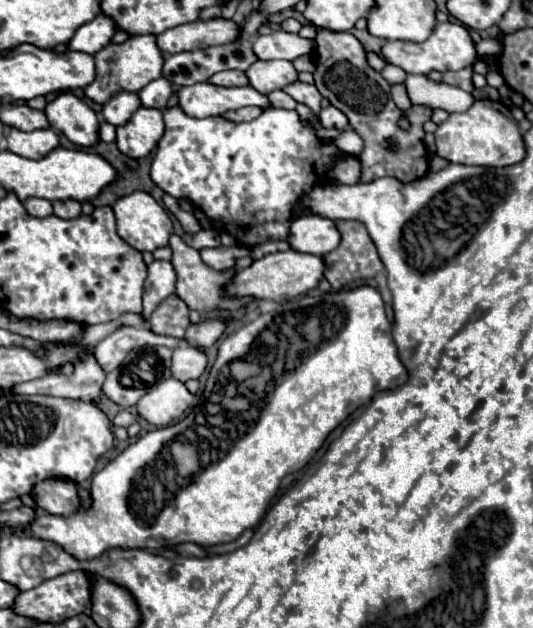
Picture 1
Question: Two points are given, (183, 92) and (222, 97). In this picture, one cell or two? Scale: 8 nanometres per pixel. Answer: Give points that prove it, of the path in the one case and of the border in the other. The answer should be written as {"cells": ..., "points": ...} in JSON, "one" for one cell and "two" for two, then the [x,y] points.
{"cells":"one","points":[[186,106]]}

